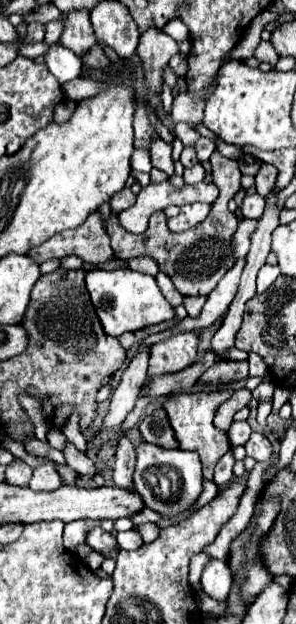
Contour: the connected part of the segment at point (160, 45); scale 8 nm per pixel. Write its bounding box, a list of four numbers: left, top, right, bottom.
[138,28,178,94]

